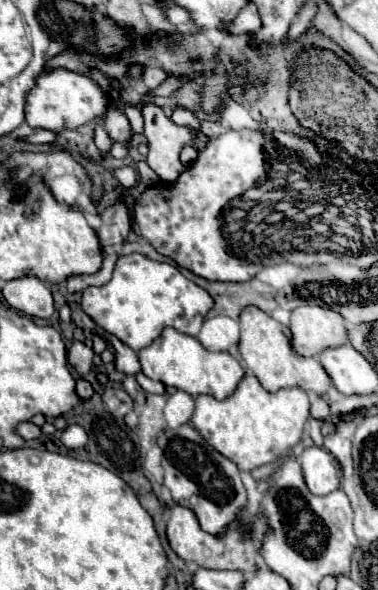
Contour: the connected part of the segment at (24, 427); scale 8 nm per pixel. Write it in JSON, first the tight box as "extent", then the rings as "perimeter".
{"extent":[17,422,41,440],"perimeter":[[[21,422],[17,426],[17,434],[21,434],[24,440],[35,440],[41,436],[41,429],[38,426],[33,426],[31,422]]]}

